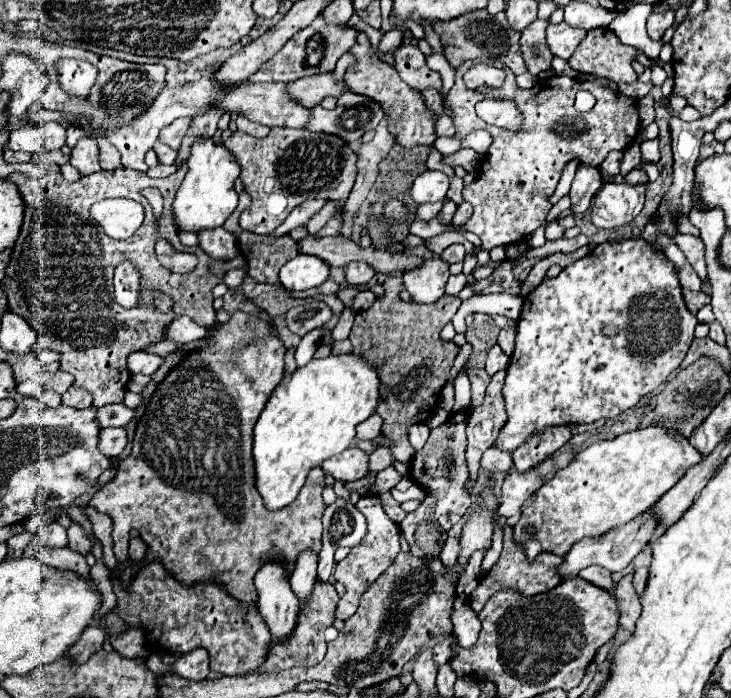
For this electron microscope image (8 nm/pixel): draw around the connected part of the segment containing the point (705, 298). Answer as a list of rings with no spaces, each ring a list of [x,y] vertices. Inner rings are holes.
[[[684,290],[684,300],[686,300],[686,306],[692,314],[696,314],[704,304],[710,302],[710,296],[704,294],[704,292],[692,292],[692,290]]]

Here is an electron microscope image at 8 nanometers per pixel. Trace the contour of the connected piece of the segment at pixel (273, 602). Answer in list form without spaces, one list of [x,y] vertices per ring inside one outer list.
[[[278,560],[264,564],[254,576],[254,586],[258,592],[260,614],[272,636],[276,636],[276,640],[290,636],[292,628],[296,626],[300,600],[290,588],[290,574],[286,564]]]

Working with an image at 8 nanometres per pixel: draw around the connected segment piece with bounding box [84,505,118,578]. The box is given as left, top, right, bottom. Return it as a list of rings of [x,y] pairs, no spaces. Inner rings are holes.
[[[87,505],[87,508],[84,508],[84,511],[92,522],[94,536],[102,544],[103,560],[106,566],[108,566],[108,569],[110,570],[110,578],[112,578],[112,572],[118,565],[118,561],[113,553],[113,542],[111,538],[112,520],[106,514],[98,512],[89,505]]]

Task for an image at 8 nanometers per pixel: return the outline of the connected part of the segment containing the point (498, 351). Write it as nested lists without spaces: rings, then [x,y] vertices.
[[[494,344],[494,348],[490,348],[488,356],[486,356],[486,371],[494,371],[494,374],[498,371],[505,370],[510,364],[510,357],[502,352],[502,348],[498,344]]]

